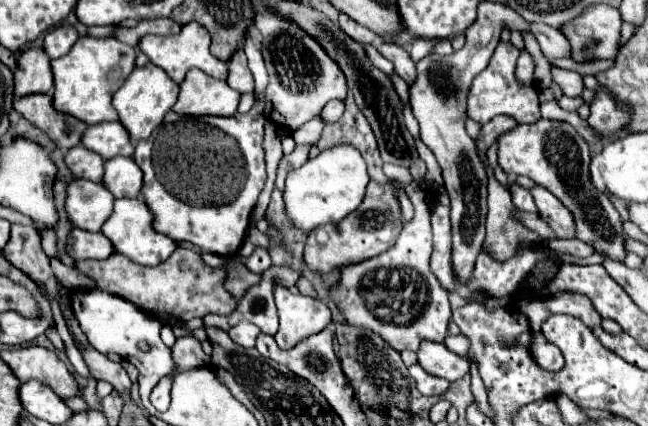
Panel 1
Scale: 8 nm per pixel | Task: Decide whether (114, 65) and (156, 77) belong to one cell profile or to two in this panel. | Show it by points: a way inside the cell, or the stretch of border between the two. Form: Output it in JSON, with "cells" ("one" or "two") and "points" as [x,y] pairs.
{"cells":"two","points":[[119,121],[118,113],[112,104],[113,97],[118,88],[124,84],[128,76],[134,71],[135,67]]}

